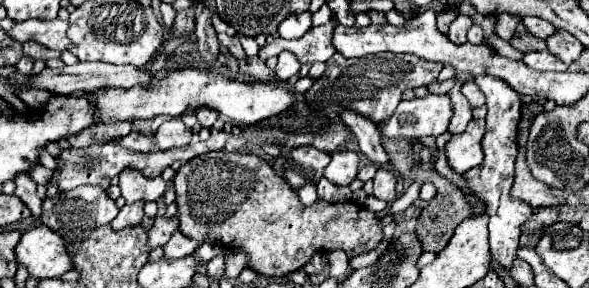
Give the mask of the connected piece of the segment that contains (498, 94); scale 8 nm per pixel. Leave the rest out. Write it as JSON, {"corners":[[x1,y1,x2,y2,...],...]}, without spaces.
{"corners":[[484,74,484,76,476,76,474,82,484,92,486,108,488,108,486,134,482,138,484,160,482,160,480,166,464,172,462,178,468,186,468,190,484,200,486,210,490,214,490,252,492,252,494,260,506,272,510,272,512,262,516,258,516,250,518,250,520,226,532,214,532,208,526,202,508,198,508,192,510,192,512,182,514,182,514,160,516,160,516,154,518,154,516,138,518,138,518,122,522,118,522,102,520,102,520,94,516,94,506,82,502,82,498,78]]}

